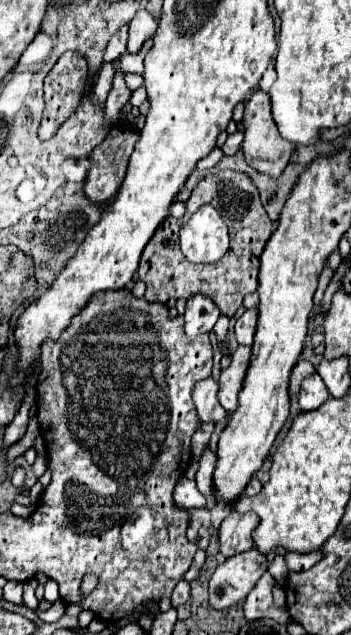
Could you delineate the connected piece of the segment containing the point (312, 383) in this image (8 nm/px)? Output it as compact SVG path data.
M311 374L303 380L301 392L299 392L299 406L303 412L319 408L327 398L329 398L329 390L323 384L319 374Z

